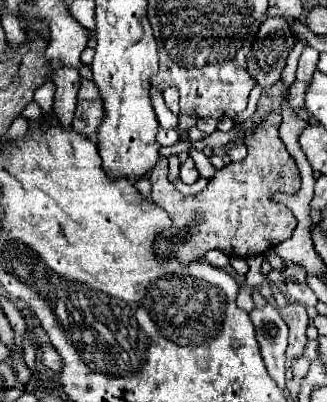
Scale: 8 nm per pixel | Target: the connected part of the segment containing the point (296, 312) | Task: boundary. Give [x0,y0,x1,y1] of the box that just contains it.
[281,304,309,358]

